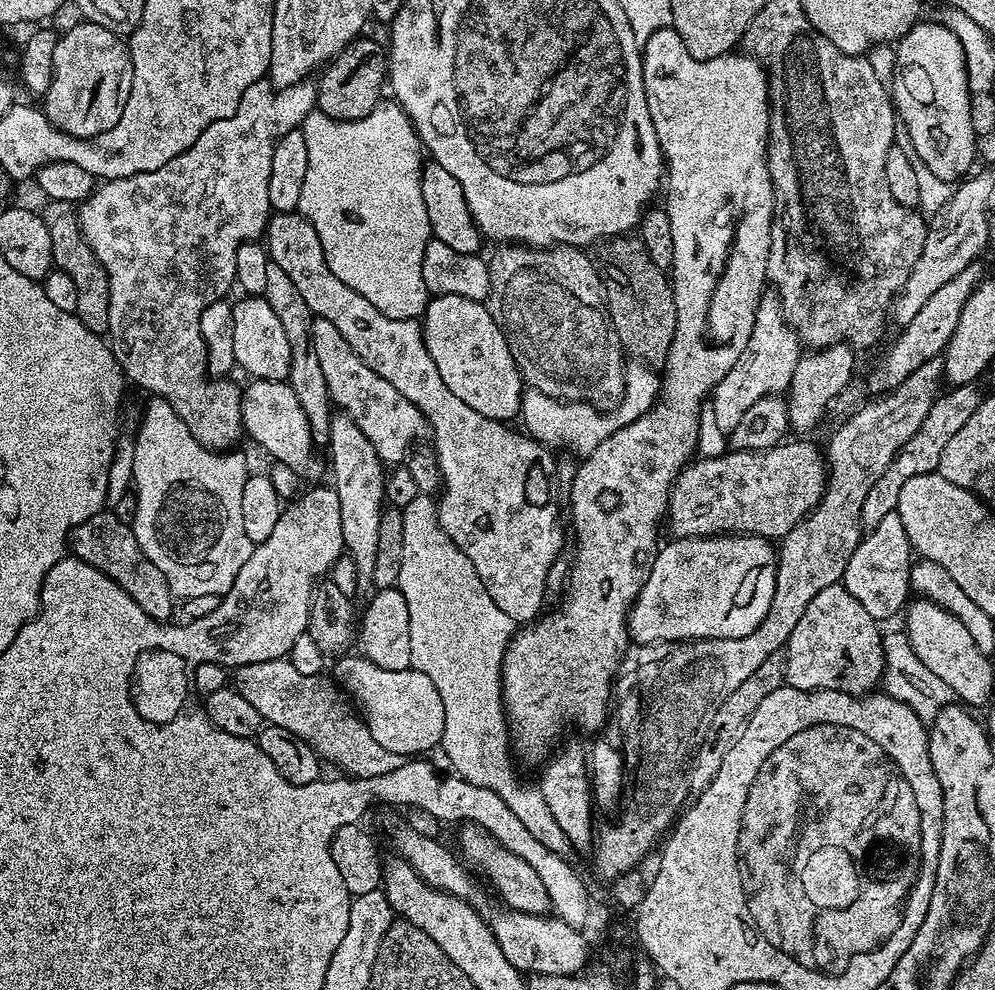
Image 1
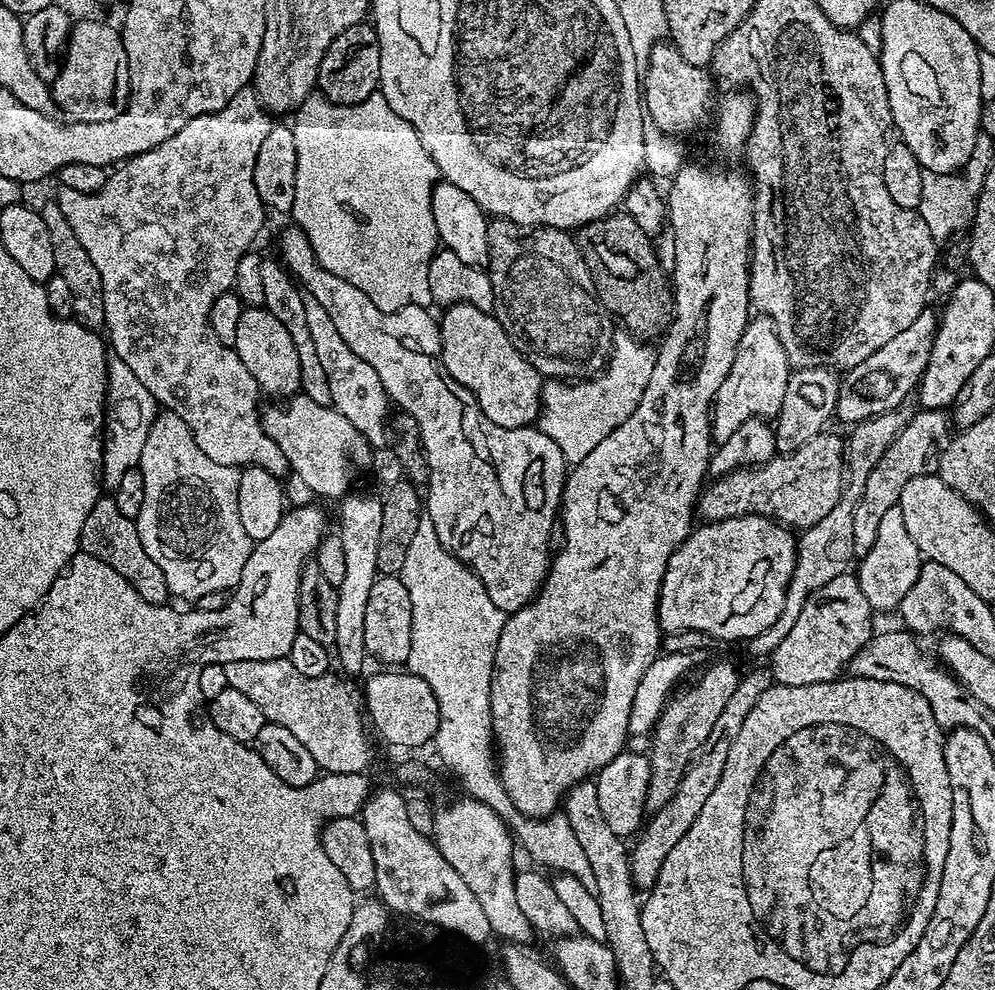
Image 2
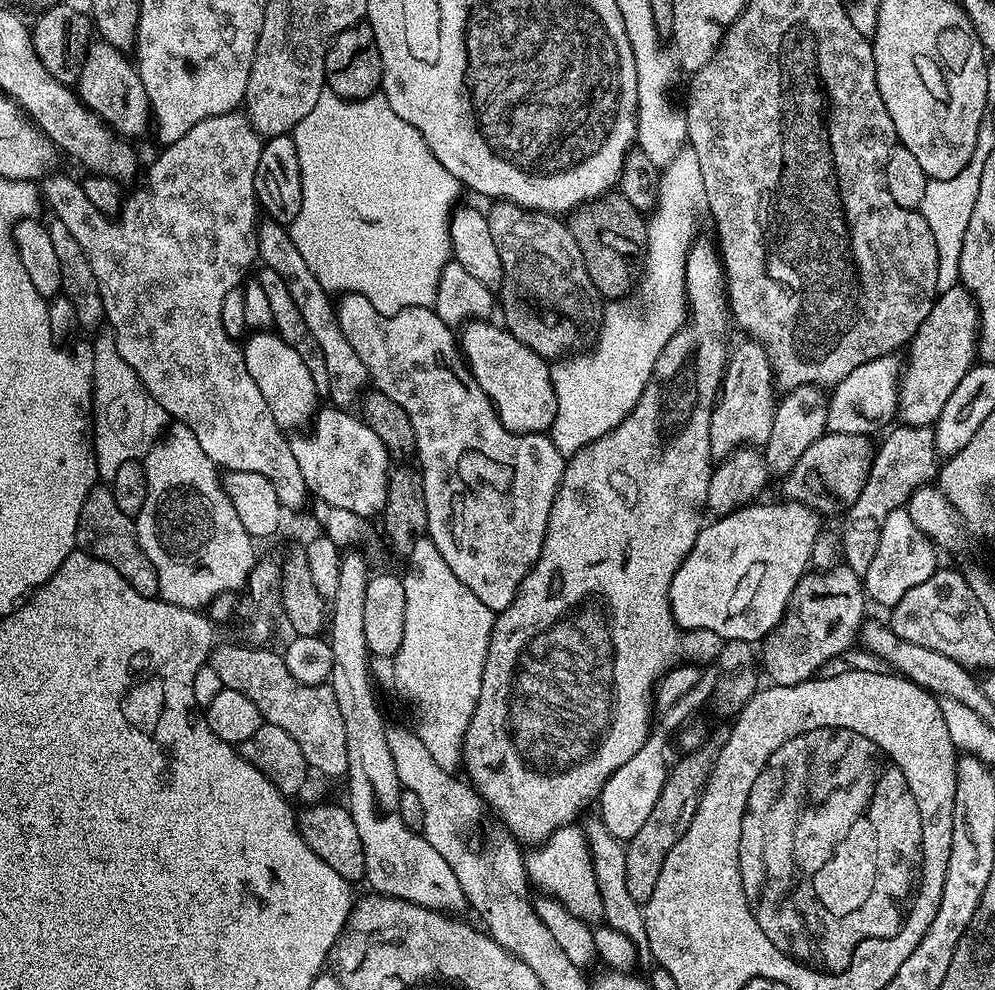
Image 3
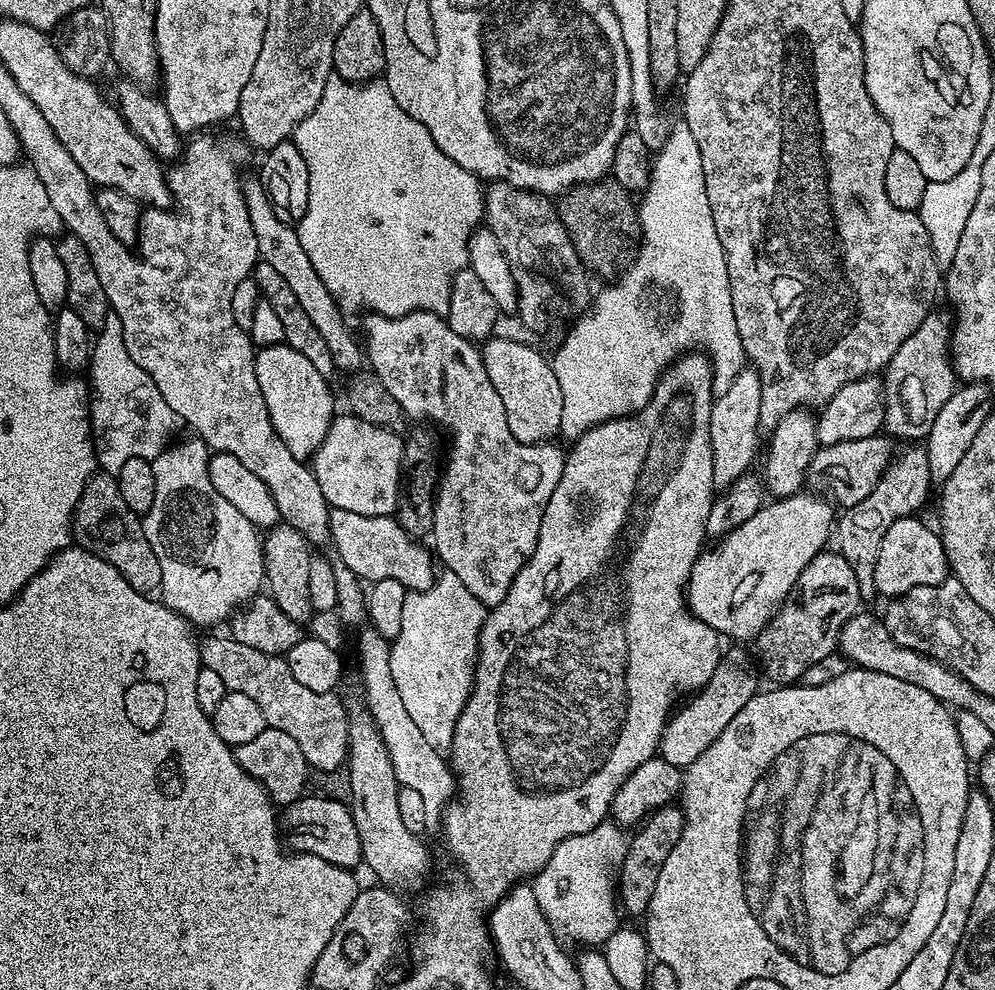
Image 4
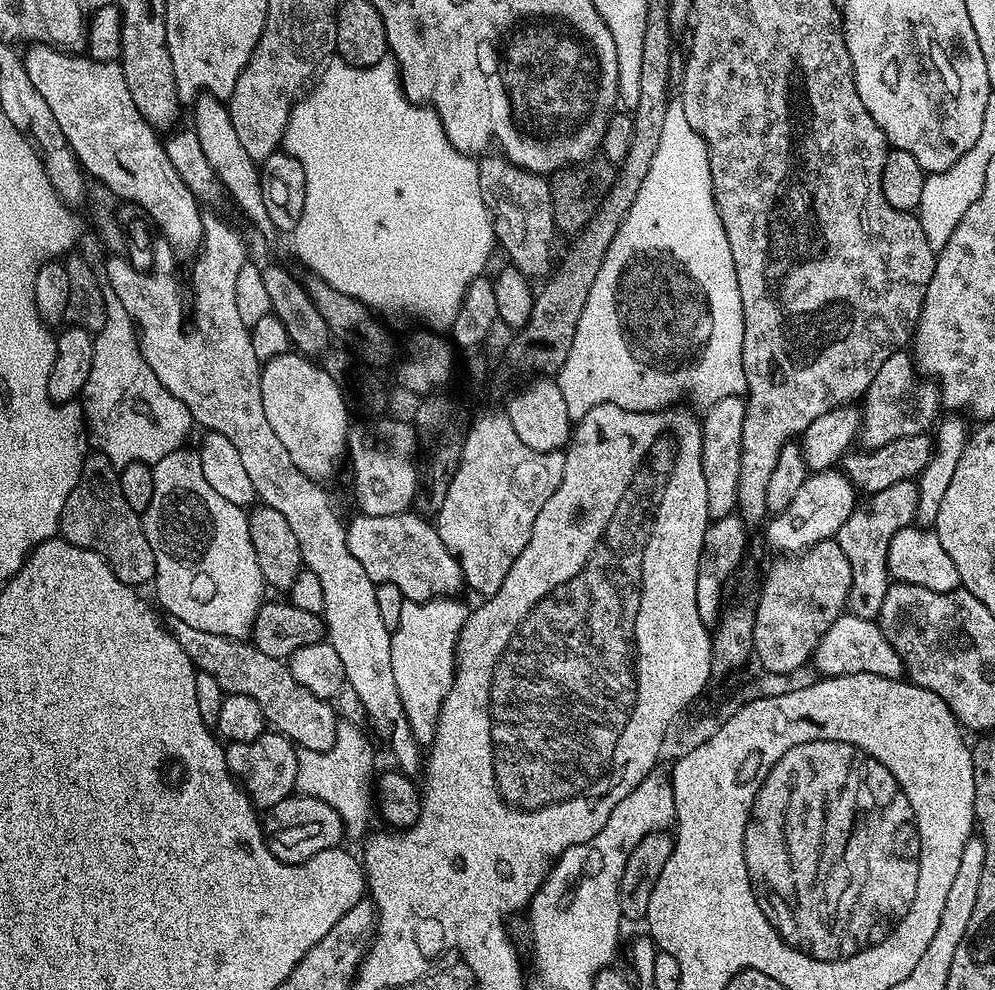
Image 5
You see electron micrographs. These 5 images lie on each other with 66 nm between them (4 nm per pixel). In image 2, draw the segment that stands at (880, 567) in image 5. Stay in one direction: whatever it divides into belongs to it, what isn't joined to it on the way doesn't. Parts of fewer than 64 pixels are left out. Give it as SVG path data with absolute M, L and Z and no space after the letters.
M925 408L913 415L912 421L904 427L890 442L886 454L870 470L864 483L860 500L854 510L854 546L856 556L864 557L868 548L874 546L874 538L878 538L878 522L899 502L899 494L910 479L918 475L934 475L940 471L940 459L944 453L950 437L953 435L954 425L949 413L943 408Z

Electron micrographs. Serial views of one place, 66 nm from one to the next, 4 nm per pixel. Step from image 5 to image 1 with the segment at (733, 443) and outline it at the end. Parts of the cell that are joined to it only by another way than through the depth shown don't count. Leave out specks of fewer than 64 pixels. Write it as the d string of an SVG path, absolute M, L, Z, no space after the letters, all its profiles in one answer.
M765 294L760 299L758 314L754 314L754 330L750 330L750 342L746 342L746 350L742 350L738 362L730 366L730 374L718 382L710 396L712 416L724 434L732 433L742 414L746 414L754 402L773 393L783 393L787 389L788 383L794 378L794 366L798 366L801 355L800 337L789 326L779 299L775 295Z

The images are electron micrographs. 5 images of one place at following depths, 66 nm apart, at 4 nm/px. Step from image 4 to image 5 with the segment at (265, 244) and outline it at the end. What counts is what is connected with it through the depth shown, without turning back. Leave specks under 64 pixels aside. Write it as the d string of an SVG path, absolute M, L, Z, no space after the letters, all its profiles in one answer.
M204 98L200 109L196 112L194 131L198 142L202 146L202 154L206 154L206 162L210 162L216 179L221 185L228 187L230 195L236 199L238 207L244 211L244 216L264 236L277 235L274 222L270 222L270 214L266 214L266 202L262 202L262 186L260 174L254 158L244 149L242 142L238 142L238 134L234 134L234 122L230 122L227 107L219 99Z

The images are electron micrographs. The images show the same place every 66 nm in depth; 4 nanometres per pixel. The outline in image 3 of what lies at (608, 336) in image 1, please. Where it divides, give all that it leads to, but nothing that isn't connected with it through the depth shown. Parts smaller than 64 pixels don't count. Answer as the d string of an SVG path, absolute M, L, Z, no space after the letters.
M497 200L491 206L493 208L487 209L486 215L504 271L504 283L498 289L498 308L504 311L503 327L511 336L518 338L522 346L534 350L534 354L549 362L556 362L583 349L588 331L591 328L593 331L594 325L601 319L602 297L594 282L590 282L582 250L578 250L578 242L574 242L574 234L567 223L559 215L533 212L530 208L511 204L509 200Z

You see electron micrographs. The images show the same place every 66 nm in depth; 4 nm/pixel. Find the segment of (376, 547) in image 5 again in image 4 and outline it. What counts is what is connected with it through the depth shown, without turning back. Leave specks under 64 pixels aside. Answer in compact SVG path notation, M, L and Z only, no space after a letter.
M352 510L328 511L329 539L335 546L341 565L351 570L361 581L372 583L380 580L397 580L407 591L421 592L429 589L436 577L436 560L415 540L402 530L392 516L364 516Z

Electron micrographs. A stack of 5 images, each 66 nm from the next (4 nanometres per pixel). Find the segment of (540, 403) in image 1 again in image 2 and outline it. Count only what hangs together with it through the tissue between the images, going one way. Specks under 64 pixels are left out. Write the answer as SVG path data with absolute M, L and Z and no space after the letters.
M620 330L612 338L612 354L608 357L608 363L603 372L591 377L580 378L575 382L565 382L555 378L549 379L540 389L540 415L538 417L538 427L546 434L546 438L554 438L554 443L558 445L558 450L562 450L562 458L565 465L571 466L582 462L606 434L610 434L642 402L646 394L646 386L650 382L650 374L654 374L654 362L656 353L651 343L636 339L626 330Z

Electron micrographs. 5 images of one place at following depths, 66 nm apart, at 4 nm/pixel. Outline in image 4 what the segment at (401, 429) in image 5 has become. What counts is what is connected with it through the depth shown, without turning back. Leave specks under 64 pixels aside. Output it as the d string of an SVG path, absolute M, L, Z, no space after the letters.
M351 414L337 415L328 428L326 438L314 453L310 467L316 474L318 487L322 490L322 498L326 498L329 509L352 510L364 516L392 516L396 511L402 487L402 454L404 440L399 431L390 428L379 428L370 422L362 422L362 418Z

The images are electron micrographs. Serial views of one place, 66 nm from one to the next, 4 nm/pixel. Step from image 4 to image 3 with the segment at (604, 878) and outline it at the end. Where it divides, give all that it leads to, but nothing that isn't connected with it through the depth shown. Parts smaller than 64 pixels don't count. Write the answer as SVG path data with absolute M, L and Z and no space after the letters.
M575 823L559 828L539 846L533 847L524 858L524 867L533 885L540 887L543 895L550 896L559 904L564 904L575 916L587 922L596 922L604 915L602 898L598 892L598 882L594 878L592 855L588 849L588 839Z

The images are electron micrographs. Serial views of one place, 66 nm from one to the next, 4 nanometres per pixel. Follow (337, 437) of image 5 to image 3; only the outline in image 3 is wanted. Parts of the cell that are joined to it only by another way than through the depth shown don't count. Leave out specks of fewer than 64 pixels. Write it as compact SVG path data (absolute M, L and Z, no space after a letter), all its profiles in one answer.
M272 330L253 331L243 341L242 347L246 370L250 370L250 378L258 382L258 390L262 390L262 398L266 398L266 406L270 414L274 414L276 425L281 430L303 429L303 424L307 420L309 423L318 411L314 378L310 378L310 369L306 367L306 362L302 362L301 356L294 351L294 346L287 344Z

